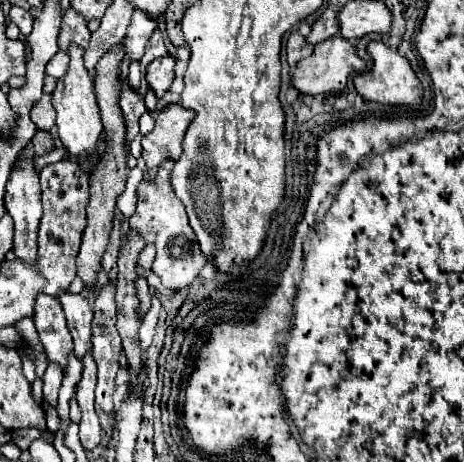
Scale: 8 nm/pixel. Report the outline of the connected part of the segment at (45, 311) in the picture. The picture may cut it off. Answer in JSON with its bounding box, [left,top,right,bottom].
[34,295,72,371]

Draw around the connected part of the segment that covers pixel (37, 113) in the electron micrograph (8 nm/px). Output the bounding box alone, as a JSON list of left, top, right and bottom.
[32,95,56,131]

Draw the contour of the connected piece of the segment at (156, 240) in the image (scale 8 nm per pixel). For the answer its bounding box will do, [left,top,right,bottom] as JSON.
[130,181,206,291]

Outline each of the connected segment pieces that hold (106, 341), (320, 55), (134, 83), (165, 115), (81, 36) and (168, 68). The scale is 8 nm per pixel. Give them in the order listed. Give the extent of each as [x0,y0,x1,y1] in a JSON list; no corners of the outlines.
[[92,281,120,413],[292,35,366,95],[128,61,141,92],[142,105,194,177],[58,7,92,51],[146,55,174,97]]

